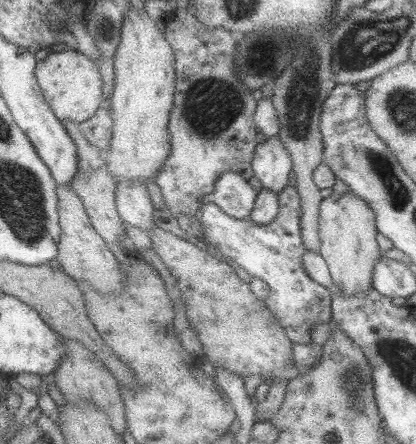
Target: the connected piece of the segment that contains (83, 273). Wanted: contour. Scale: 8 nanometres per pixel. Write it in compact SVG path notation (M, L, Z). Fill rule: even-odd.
M66 184L57 185L58 214L60 217L61 236L58 246L56 263L78 282L84 282L98 293L116 293L122 287L124 281L123 269L120 262L106 246L106 242L93 228L86 209L78 197L78 194Z

